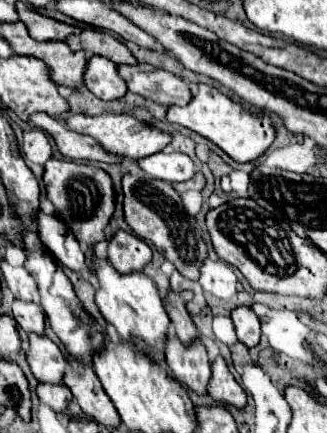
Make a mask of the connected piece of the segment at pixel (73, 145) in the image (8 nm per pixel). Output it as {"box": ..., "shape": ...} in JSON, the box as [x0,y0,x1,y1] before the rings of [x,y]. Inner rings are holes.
{"box":[28,113,124,163],"shape":[[[36,113],[30,117],[28,121],[32,127],[38,127],[42,131],[46,131],[48,135],[52,135],[52,139],[58,145],[58,151],[70,159],[88,159],[88,161],[102,161],[102,163],[122,163],[124,157],[112,155],[108,153],[104,147],[100,147],[100,143],[96,143],[96,139],[88,137],[88,135],[80,135],[76,131],[66,129],[66,125],[62,125],[60,121],[52,119],[50,115],[44,113]]]}

